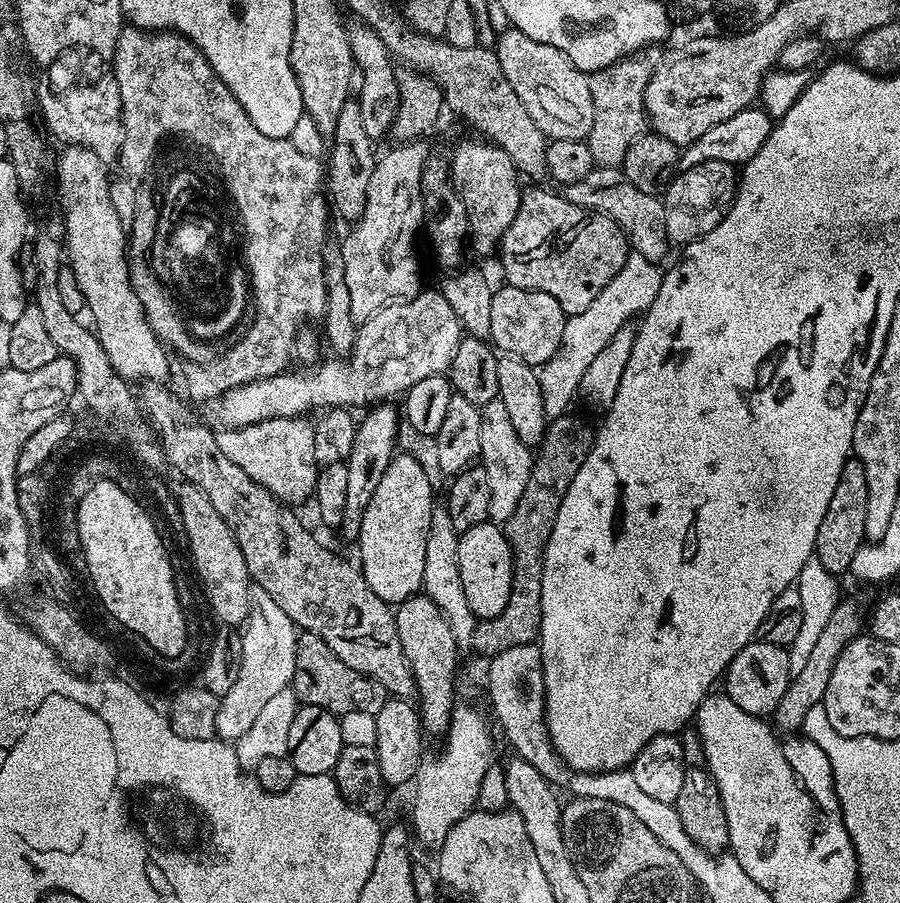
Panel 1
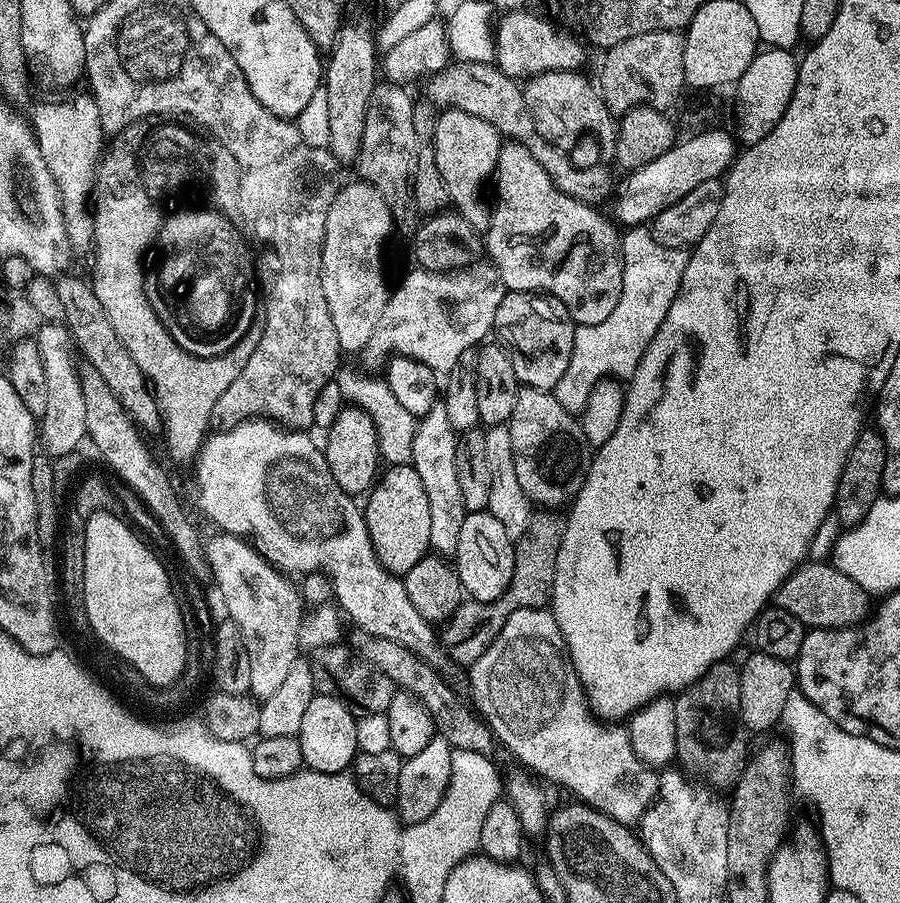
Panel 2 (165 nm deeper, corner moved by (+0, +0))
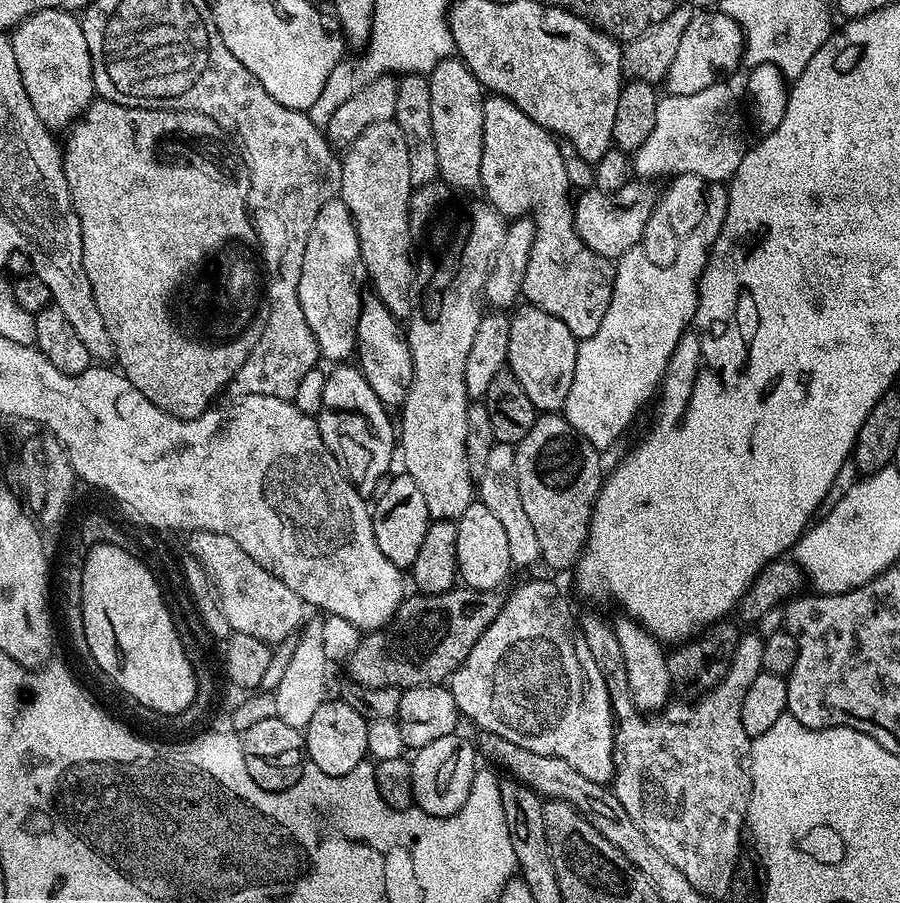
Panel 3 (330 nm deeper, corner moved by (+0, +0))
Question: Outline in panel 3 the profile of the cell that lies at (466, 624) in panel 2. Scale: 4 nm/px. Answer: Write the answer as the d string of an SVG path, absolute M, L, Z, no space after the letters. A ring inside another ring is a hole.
M459 591L443 592L433 596L412 594L405 599L389 624L369 632L361 639L358 650L346 662L346 668L353 681L371 688L413 688L423 684L444 684L466 662L472 647L500 613L501 597L484 594L480 600L460 600Z

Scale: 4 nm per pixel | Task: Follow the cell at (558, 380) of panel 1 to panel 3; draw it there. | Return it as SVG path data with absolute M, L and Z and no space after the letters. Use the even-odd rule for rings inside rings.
M711 183L705 191L701 221L694 226L694 230L690 230L686 242L678 246L678 255L674 257L674 262L670 262L670 266L654 266L654 262L646 258L643 248L639 246L631 248L615 261L616 281L612 287L606 318L602 318L602 326L598 326L597 332L576 345L574 382L570 382L570 394L566 394L566 402L562 409L564 419L596 449L605 450L604 448L610 447L631 426L632 419L640 412L640 407L648 399L651 401L659 389L664 371L668 368L670 358L676 349L678 329L687 328L694 318L694 310L698 306L700 296L699 281L704 273L710 250L722 228L722 222L725 221L727 209L727 187L723 183Z

